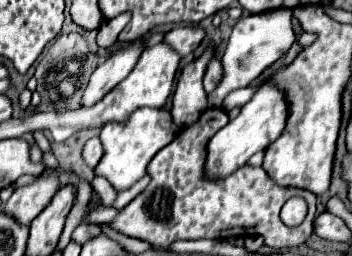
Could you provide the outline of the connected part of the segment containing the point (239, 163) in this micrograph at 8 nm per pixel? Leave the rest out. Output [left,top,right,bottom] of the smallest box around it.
[205,84,287,180]

